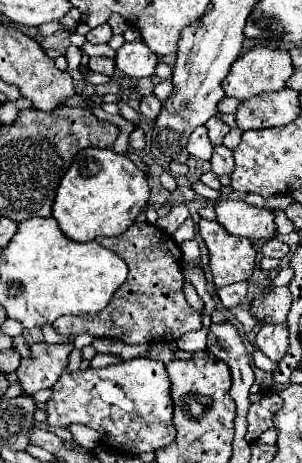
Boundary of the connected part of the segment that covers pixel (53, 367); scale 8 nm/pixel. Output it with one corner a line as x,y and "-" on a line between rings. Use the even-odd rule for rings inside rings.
71,342
65,344
33,344
31,358
21,360
17,368
23,392
33,396
41,388
51,388
67,368
67,356
73,350

